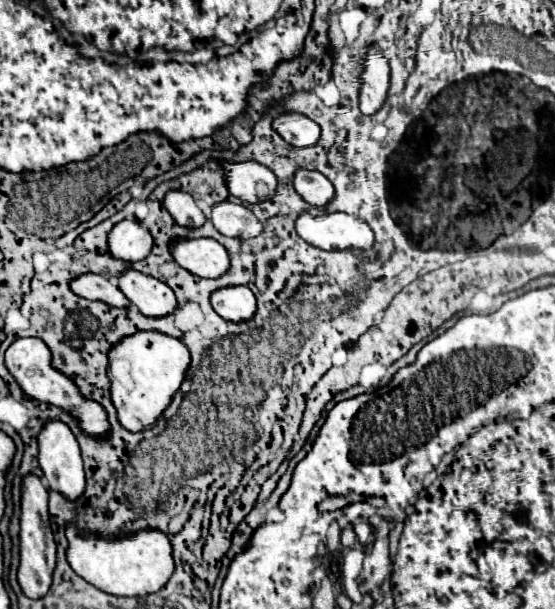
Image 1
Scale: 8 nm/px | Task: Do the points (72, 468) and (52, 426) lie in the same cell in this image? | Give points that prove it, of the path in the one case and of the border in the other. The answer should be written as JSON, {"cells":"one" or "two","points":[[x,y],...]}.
{"cells":"one","points":[[65,445]]}

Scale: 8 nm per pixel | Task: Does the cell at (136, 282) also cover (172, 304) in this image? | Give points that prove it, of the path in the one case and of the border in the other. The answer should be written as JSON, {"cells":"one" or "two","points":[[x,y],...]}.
{"cells":"one","points":[[151,299]]}

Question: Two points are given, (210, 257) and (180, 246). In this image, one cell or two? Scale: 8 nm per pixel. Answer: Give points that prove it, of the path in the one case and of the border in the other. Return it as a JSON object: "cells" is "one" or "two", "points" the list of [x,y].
{"cells":"one","points":[[195,254]]}

